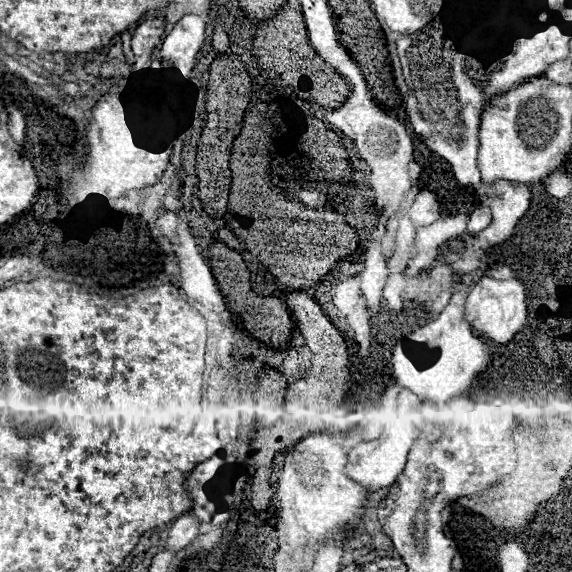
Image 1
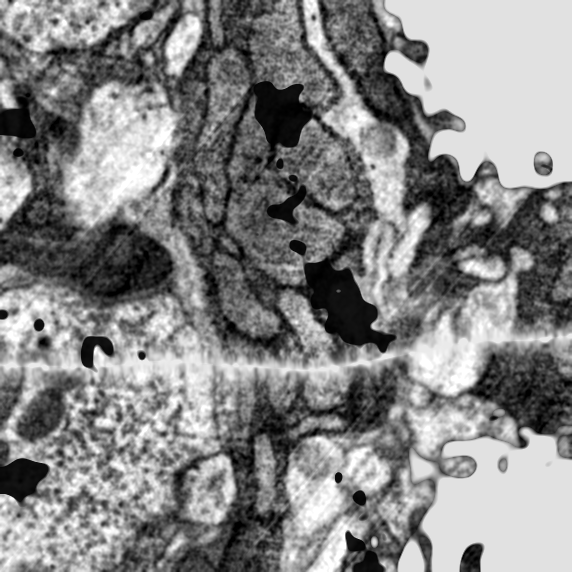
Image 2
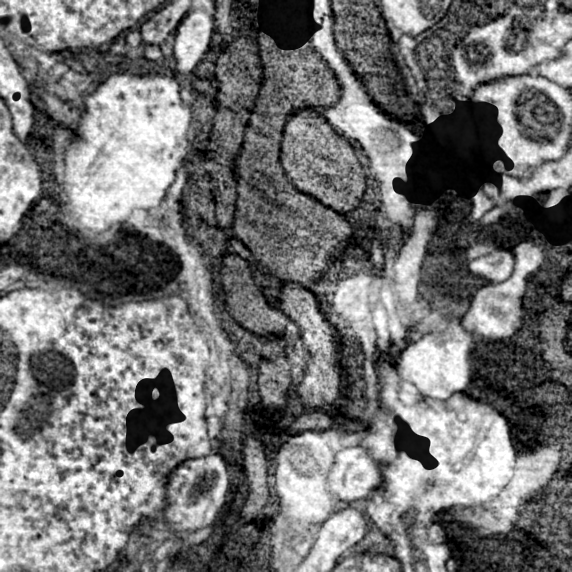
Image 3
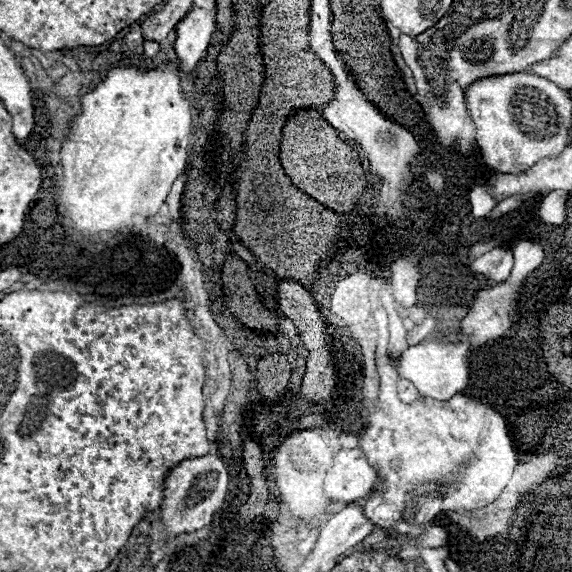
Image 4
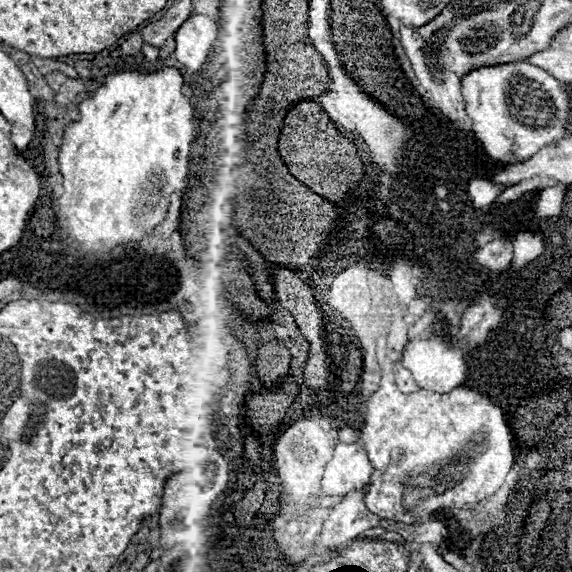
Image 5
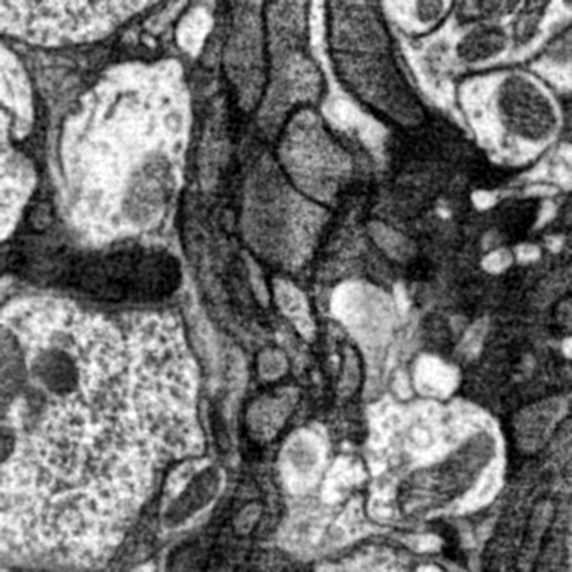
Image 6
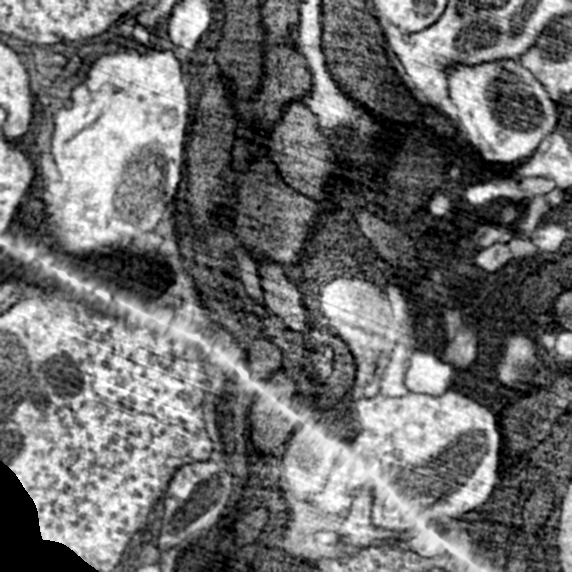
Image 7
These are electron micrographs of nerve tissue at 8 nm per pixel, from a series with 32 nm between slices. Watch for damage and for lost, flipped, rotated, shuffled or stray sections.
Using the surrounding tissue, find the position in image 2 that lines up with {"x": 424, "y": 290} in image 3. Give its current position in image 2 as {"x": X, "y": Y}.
{"x": 415, "y": 291}

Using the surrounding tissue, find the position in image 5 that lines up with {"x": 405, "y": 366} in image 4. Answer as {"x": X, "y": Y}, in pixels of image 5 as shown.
{"x": 405, "y": 358}

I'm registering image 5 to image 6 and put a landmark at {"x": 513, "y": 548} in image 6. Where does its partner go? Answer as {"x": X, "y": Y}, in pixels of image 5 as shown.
{"x": 513, "y": 540}

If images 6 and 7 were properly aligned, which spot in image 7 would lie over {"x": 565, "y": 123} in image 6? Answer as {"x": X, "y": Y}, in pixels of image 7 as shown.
{"x": 559, "y": 119}

